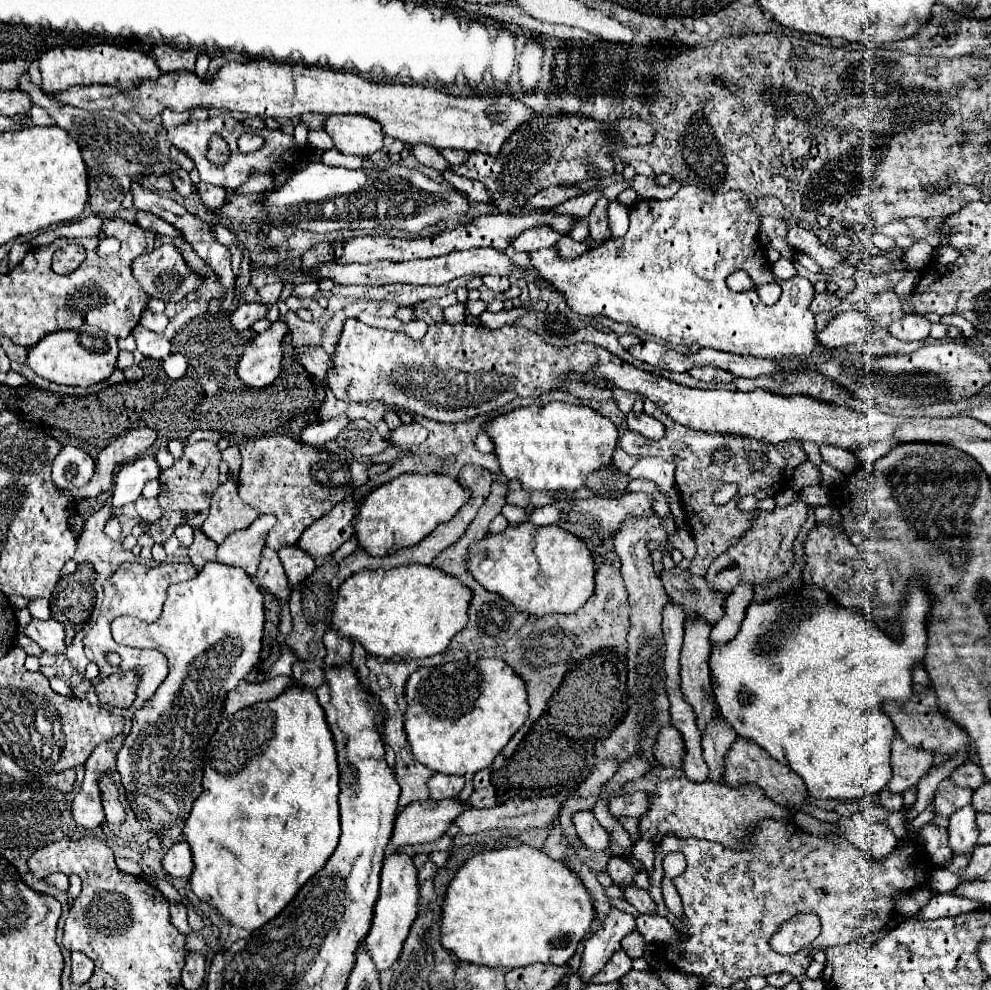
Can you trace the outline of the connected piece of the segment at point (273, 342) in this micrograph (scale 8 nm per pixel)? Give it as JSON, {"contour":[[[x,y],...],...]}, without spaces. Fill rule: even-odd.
{"contour":[[[275,321],[245,347],[237,365],[237,377],[247,389],[265,389],[279,377],[283,369],[283,337],[287,333],[289,325],[285,321]]]}

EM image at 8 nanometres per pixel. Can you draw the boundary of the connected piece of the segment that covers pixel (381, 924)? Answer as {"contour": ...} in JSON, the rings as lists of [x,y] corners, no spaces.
{"contour":[[[389,851],[381,869],[381,889],[377,903],[373,907],[371,929],[359,947],[359,951],[371,957],[379,973],[389,969],[399,959],[403,941],[407,939],[407,933],[419,911],[417,901],[419,901],[419,883],[417,883],[417,871],[413,867],[413,859],[403,851]]]}

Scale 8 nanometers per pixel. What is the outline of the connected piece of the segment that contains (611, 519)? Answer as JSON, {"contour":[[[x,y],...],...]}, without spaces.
{"contour":[[[627,493],[619,499],[603,499],[603,497],[591,497],[591,499],[575,499],[575,501],[555,501],[547,507],[537,507],[529,513],[529,523],[535,527],[545,525],[561,525],[563,529],[571,531],[577,537],[589,539],[589,541],[603,541],[607,535],[617,533],[619,525],[627,515],[651,515],[651,499],[645,493]]]}

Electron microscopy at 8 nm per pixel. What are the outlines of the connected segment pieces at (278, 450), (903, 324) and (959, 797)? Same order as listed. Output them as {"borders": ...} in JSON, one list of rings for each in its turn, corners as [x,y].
{"borders":[[[[287,435],[259,437],[243,443],[241,447],[241,473],[239,473],[239,495],[245,503],[255,507],[259,513],[275,513],[277,525],[267,537],[271,549],[293,545],[301,533],[323,517],[339,499],[349,495],[349,483],[359,487],[367,475],[361,463],[347,461],[341,455],[319,451],[307,443],[295,441]]],[[[907,315],[903,321],[891,325],[889,333],[901,341],[925,341],[929,337],[931,321],[923,315]]],[[[943,779],[943,781],[939,783],[939,787],[937,787],[935,801],[933,801],[935,815],[949,819],[955,811],[959,811],[961,807],[965,807],[965,805],[971,803],[971,795],[973,795],[971,789],[957,787],[957,785],[951,783],[949,779]]]]}

